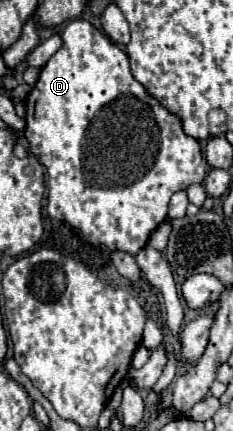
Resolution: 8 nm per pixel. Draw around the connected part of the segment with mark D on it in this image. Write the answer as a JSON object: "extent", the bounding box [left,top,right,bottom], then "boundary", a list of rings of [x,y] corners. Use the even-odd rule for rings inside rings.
{"extent":[25,20,205,254],"boundary":[[[73,20],[67,24],[67,28],[61,34],[63,44],[61,48],[49,58],[49,62],[41,68],[39,80],[33,86],[33,90],[29,92],[29,96],[25,98],[25,138],[29,142],[29,150],[33,156],[37,156],[37,160],[45,166],[47,172],[47,212],[51,218],[61,220],[71,224],[73,228],[77,228],[91,244],[105,244],[109,250],[123,250],[129,254],[137,254],[149,240],[151,232],[167,218],[167,204],[169,198],[179,192],[185,190],[189,184],[201,184],[205,178],[205,160],[201,154],[201,146],[195,138],[189,138],[183,128],[179,118],[175,118],[175,114],[163,110],[163,106],[159,106],[159,102],[155,102],[155,98],[151,98],[145,88],[133,78],[131,68],[129,68],[129,58],[127,54],[113,44],[105,34],[101,34],[95,26],[91,26],[85,20]]]}

